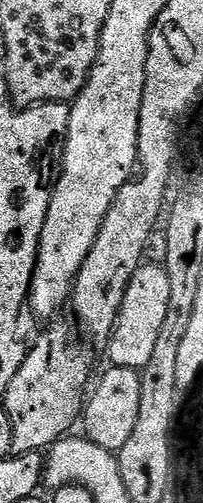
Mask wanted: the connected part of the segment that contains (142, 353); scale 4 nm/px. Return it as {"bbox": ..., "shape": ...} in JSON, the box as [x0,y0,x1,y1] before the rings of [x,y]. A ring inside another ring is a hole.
{"bbox":[106,262,170,368],"shape":[[[145,262],[130,278],[130,286],[126,286],[126,298],[122,298],[120,313],[116,325],[112,327],[112,334],[106,341],[108,347],[107,363],[113,368],[144,368],[153,355],[157,345],[158,334],[166,319],[169,309],[170,283],[167,270],[161,265]]]}

